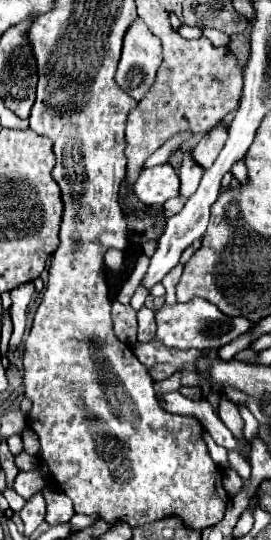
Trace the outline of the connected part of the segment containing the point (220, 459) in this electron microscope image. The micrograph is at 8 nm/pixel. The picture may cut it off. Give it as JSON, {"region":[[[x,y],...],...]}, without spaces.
{"region":[[[204,431],[204,433],[202,433],[202,437],[204,437],[204,443],[206,443],[208,451],[210,451],[210,457],[212,457],[216,463],[222,463],[224,467],[228,467],[228,455],[226,455],[226,449],[224,449],[224,447],[220,447],[220,445],[216,445],[208,431]]]}

